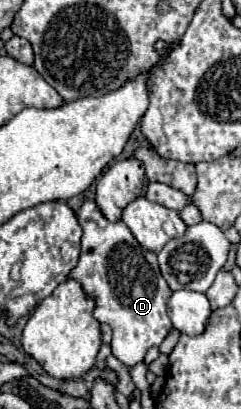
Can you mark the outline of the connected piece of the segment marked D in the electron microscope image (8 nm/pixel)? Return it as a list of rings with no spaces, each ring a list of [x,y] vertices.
[[[95,200],[83,202],[77,220],[83,228],[81,256],[69,276],[79,280],[85,292],[95,298],[95,318],[113,328],[113,356],[127,368],[133,368],[143,360],[149,348],[159,346],[171,332],[173,326],[167,314],[167,302],[173,292],[159,272],[155,252],[141,248],[121,220],[109,222]]]

